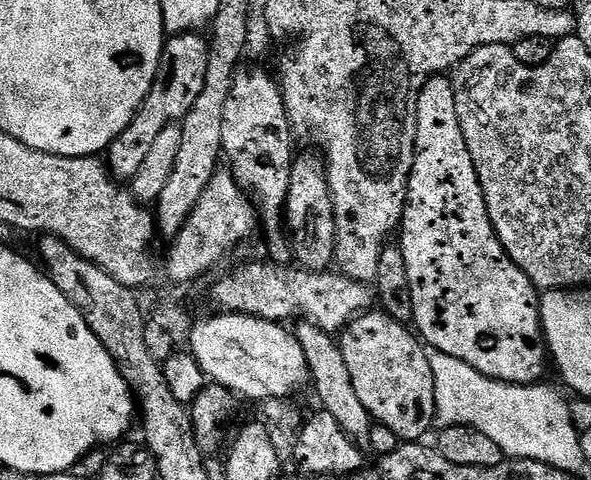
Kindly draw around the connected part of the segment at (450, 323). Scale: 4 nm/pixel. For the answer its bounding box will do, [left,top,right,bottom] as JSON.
[400,75,548,385]

